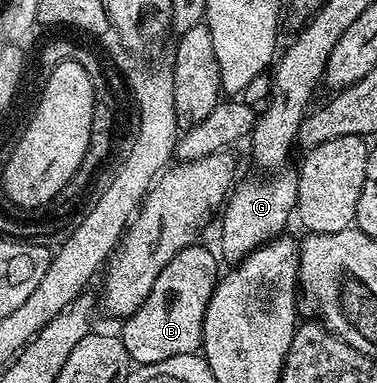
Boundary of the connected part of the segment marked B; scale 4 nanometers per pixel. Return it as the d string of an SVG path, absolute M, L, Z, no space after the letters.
M202 243L186 245L181 252L173 255L173 259L169 259L169 263L165 263L165 271L157 275L157 283L153 283L153 291L149 291L145 303L141 303L141 307L137 307L137 311L122 322L121 336L125 350L136 366L161 363L162 360L172 359L173 356L200 352L205 311L209 307L209 299L213 295L215 284L221 276L220 258L212 253Z

